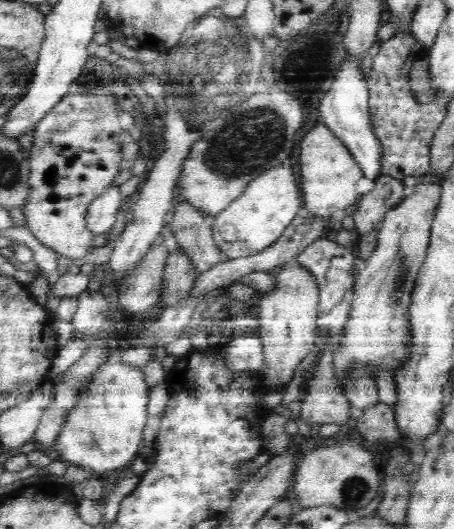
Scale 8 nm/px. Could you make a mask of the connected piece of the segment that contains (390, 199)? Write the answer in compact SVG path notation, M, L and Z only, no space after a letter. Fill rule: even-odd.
M384 174L380 179L376 179L374 189L370 193L360 197L353 216L360 238L372 229L378 229L386 213L404 201L402 182Z

